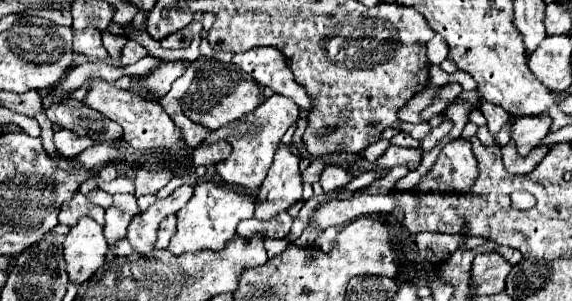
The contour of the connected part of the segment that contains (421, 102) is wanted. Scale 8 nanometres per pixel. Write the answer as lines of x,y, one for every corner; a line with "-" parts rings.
426,87
426,91
420,91
418,95
414,95
414,99
410,99
410,103
406,103
402,111
398,111
398,119
404,123
422,123
420,113
432,103
432,97
436,91
438,87

